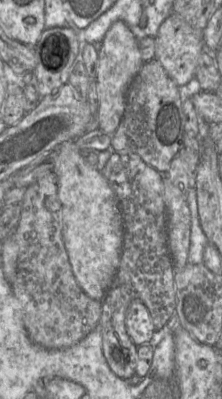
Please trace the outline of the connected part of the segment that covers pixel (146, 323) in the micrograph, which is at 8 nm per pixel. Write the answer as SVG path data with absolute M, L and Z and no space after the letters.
M140 299L132 300L126 311L126 331L137 347L149 344L153 337L155 328L151 314Z

